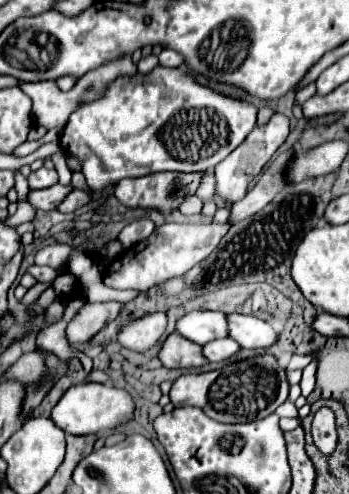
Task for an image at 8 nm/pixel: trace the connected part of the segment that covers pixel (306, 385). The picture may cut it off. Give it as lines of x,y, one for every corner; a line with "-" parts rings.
313,360
305,370
303,370
303,378
301,378
301,390
303,396
309,396
315,388
315,372
317,372
317,362

